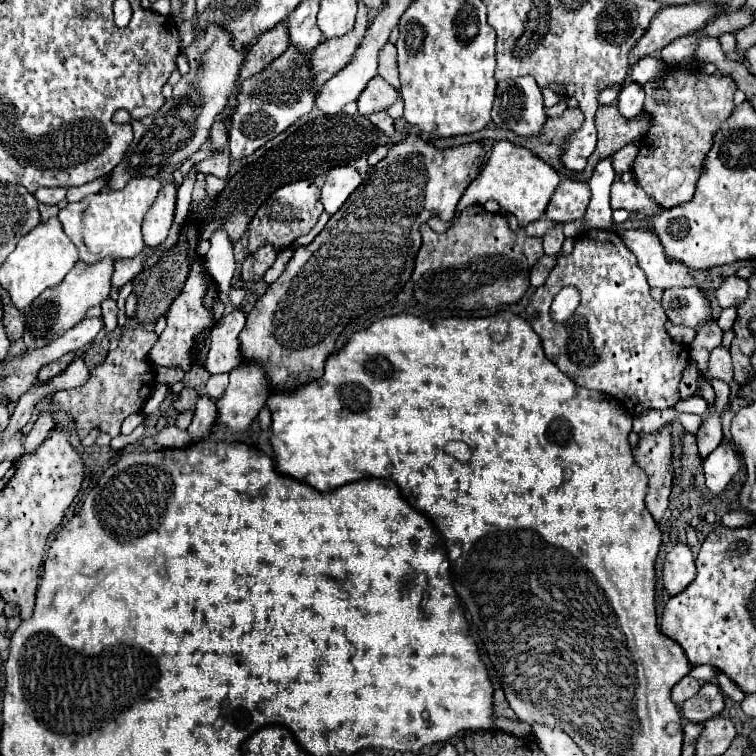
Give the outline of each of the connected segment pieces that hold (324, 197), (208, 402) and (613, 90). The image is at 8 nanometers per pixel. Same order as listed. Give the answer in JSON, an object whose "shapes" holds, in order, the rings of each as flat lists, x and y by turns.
{"shapes":[[[353,166,333,168,321,188,321,202,327,214,335,214,351,192,361,184,361,176]],[[201,396,197,401,194,416,188,428,194,442,205,438,209,434,211,424,215,422,215,412,217,412,215,402,211,398,207,398,207,396]],[[613,84,613,86,605,88,599,96,599,104,613,104,617,100,619,92,621,92,621,84]]]}

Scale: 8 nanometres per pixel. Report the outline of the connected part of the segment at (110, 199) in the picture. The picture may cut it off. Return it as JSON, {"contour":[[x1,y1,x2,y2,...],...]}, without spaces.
{"contour":[[141,178,141,180,131,180,127,188,121,192,97,192,87,196,81,202,67,204,59,212,59,222,63,224,65,234,71,238,71,242,79,250,79,258,85,264,97,264,103,258,135,258,143,252,145,242,143,242,143,232,141,224,151,208,151,204,157,198,157,192,161,190,161,182,157,178]]}

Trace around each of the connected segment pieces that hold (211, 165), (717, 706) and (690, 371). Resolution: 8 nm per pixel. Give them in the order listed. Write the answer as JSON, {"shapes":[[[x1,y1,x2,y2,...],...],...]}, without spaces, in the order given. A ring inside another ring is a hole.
{"shapes":[[[217,154,217,156,211,156,203,162,197,162,197,172,203,172,203,174,212,174,221,179,227,179,229,175,229,156,225,154]],[[705,684,693,698,689,698,681,706,681,712,689,722,707,722,719,716,723,706,725,706,725,696,721,688,715,684]],[[689,360,687,368,683,372,683,378,679,382,679,388,681,388,681,400,685,400,697,392,697,362,695,360]]]}

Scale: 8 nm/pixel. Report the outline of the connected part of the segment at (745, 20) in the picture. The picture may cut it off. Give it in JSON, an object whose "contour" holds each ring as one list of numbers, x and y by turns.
{"contour":[[745,8,719,16,715,22,707,24,701,32,709,32,709,36,721,36,725,32,735,32,735,30,741,30,741,28,749,26,753,18,751,16,741,16,741,12,745,12]]}

